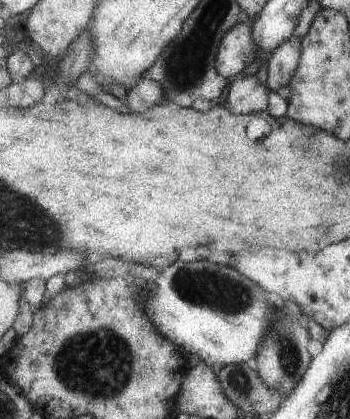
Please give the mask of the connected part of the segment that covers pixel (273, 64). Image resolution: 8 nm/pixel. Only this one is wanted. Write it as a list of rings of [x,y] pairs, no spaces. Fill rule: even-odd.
[[[291,37],[286,40],[267,60],[266,90],[276,90],[293,78],[302,57],[302,39]]]

